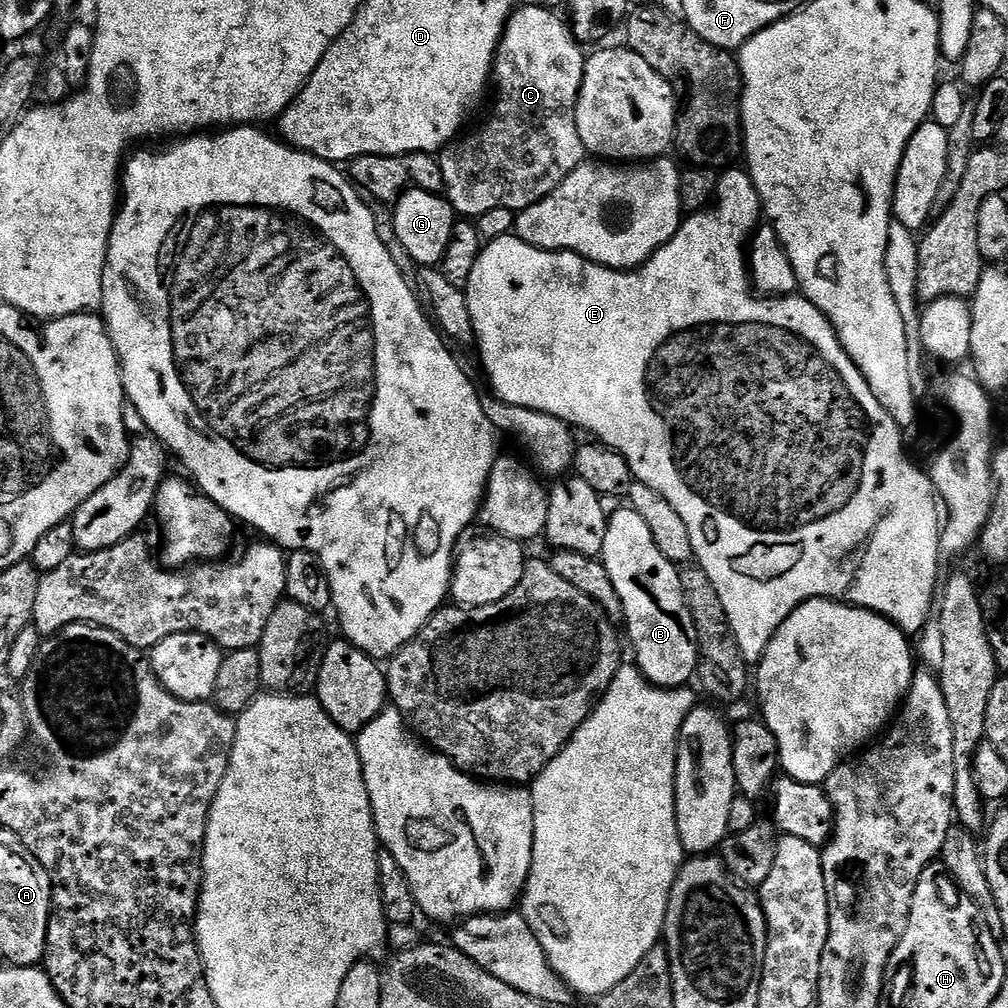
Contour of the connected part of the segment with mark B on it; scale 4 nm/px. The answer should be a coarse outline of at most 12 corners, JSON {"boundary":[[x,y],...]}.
{"boundary":[[631,506],[602,559],[634,663],[660,688],[696,676],[681,569]]}

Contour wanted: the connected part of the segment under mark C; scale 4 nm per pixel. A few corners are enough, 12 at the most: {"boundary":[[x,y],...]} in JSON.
{"boundary":[[508,17],[492,117],[438,156],[457,214],[546,198],[586,153],[585,49]]}

